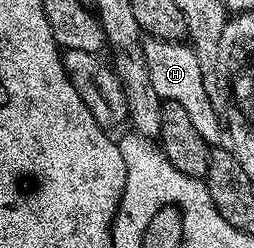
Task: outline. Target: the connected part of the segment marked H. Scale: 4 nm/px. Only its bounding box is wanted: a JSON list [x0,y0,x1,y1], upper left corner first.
[145,37,224,148]

